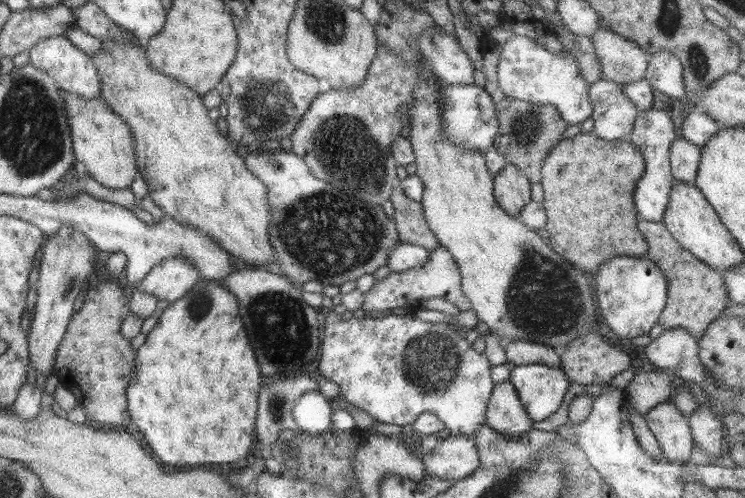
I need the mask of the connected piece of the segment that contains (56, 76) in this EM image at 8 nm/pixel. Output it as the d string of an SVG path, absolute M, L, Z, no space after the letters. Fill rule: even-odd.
M64 36L44 38L33 45L28 53L31 65L47 73L47 76L53 79L58 89L69 94L75 94L75 96L81 96L85 100L99 98L99 77L97 77L93 62L84 52L73 46L69 39Z

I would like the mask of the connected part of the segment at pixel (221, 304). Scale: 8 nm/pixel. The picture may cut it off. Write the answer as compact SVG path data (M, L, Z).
M200 280L193 286L192 290L183 294L181 298L167 305L159 314L157 324L149 330L145 340L136 350L135 366L129 376L127 388L125 390L125 400L127 413L131 416L131 422L139 428L139 432L145 436L145 444L149 450L157 456L159 462L163 462L163 467L169 470L179 470L181 466L193 466L193 464L229 464L235 460L243 458L251 446L253 436L253 422L255 422L255 408L257 408L257 394L261 390L261 372L255 362L255 356L249 348L249 342L245 338L243 324L237 316L237 306L239 302L231 292L224 290L218 282Z

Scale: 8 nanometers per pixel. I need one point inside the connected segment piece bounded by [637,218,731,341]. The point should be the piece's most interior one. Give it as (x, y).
(695, 295)

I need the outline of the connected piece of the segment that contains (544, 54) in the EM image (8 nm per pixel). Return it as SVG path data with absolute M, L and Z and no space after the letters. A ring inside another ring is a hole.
M566 27L559 30L552 29L553 34L561 44L563 51L559 53L548 52L541 43L533 38L511 35L501 51L497 53L497 82L501 92L511 100L527 101L537 105L553 105L563 121L568 125L581 124L591 116L591 101L587 97L587 86L579 69L573 61L573 35Z

